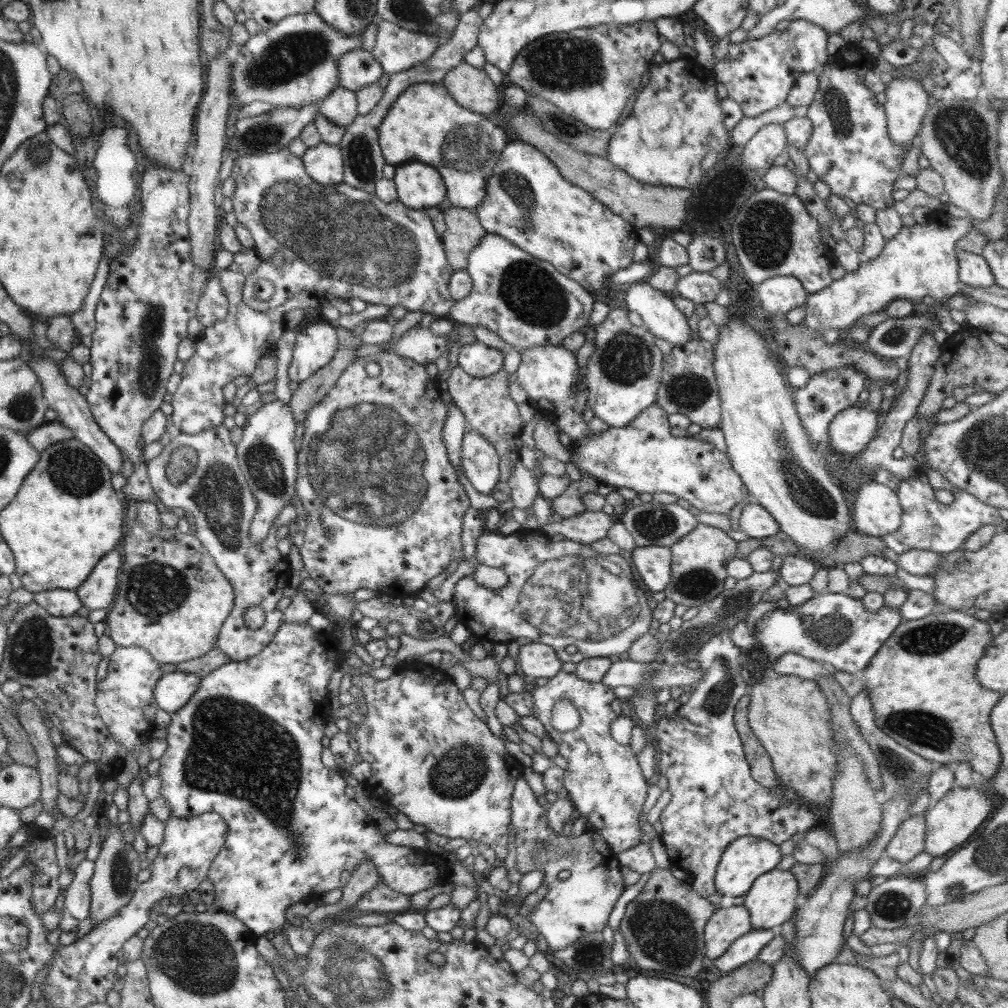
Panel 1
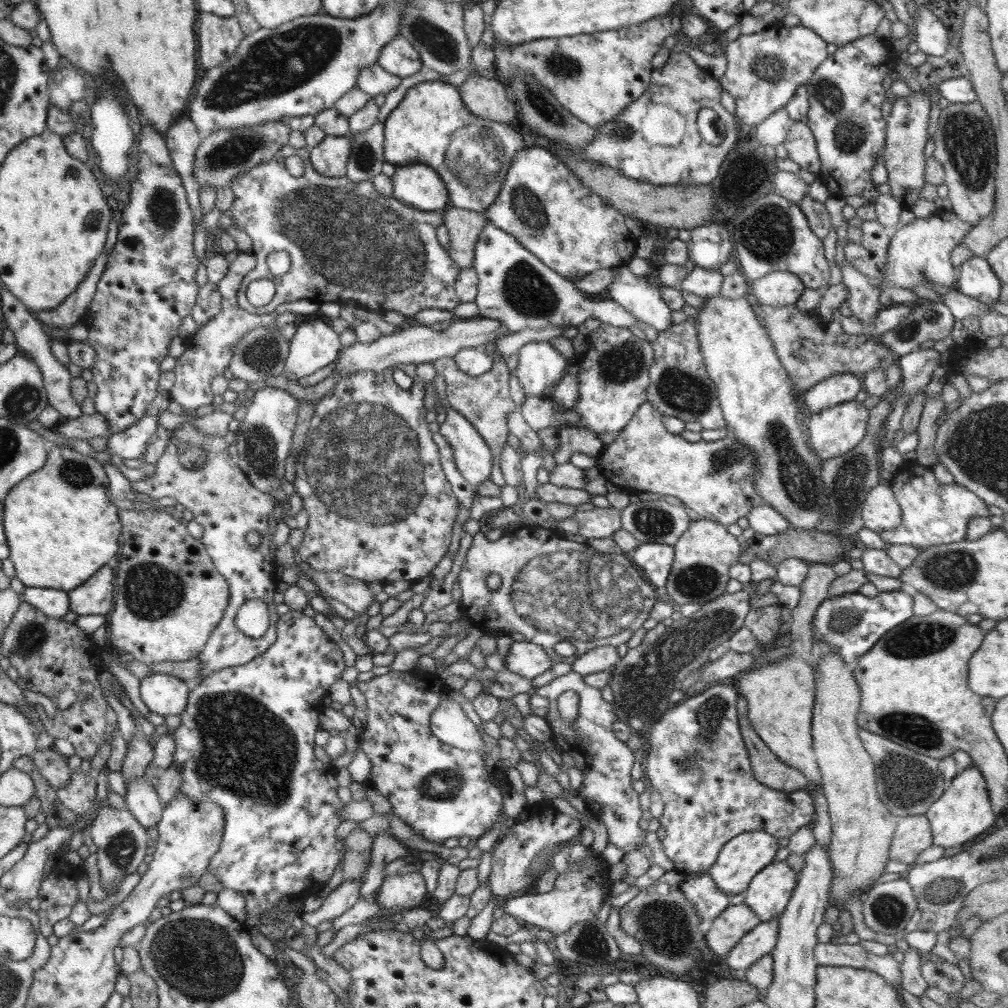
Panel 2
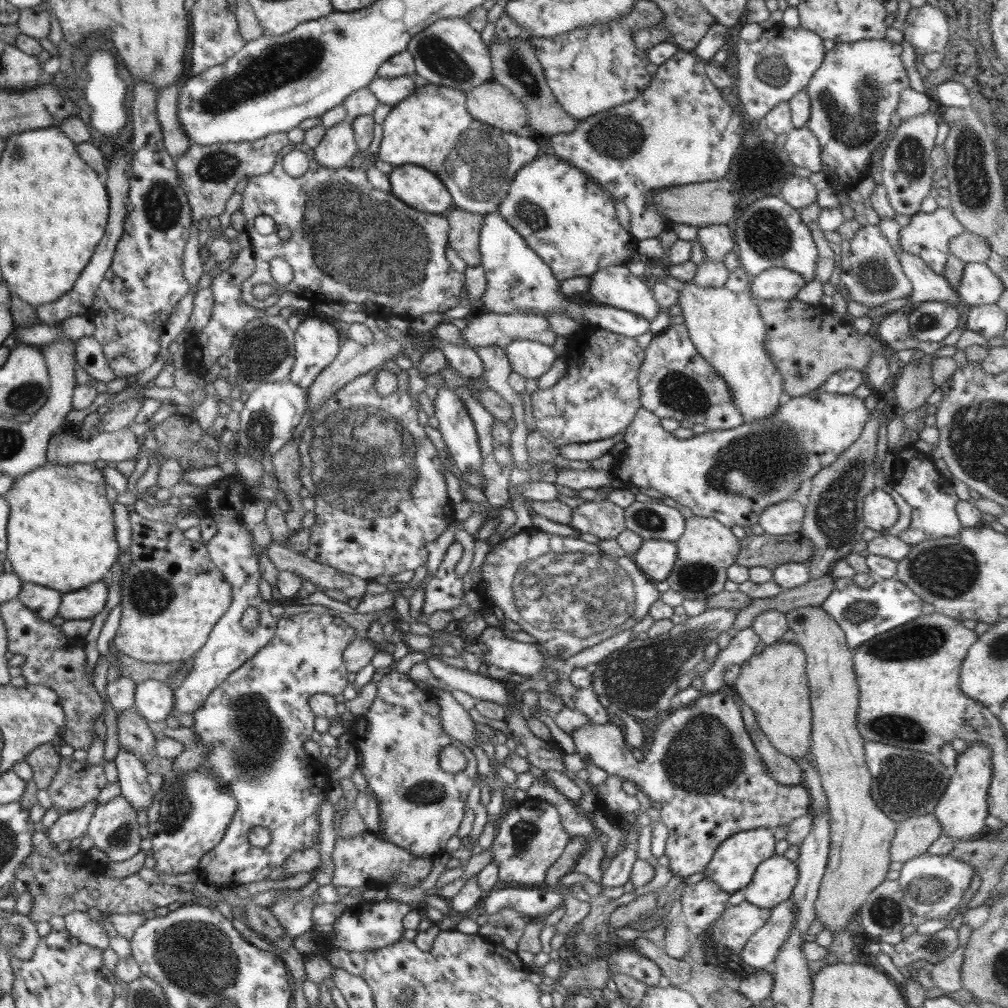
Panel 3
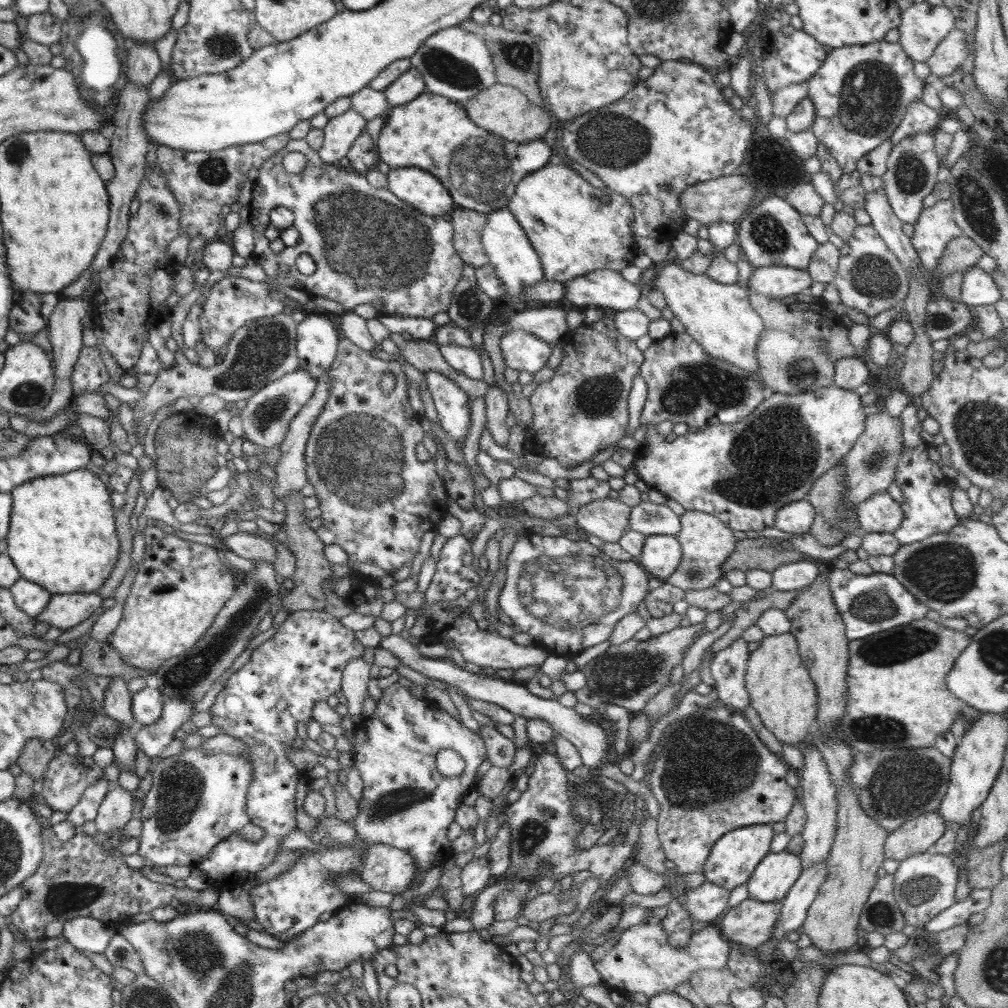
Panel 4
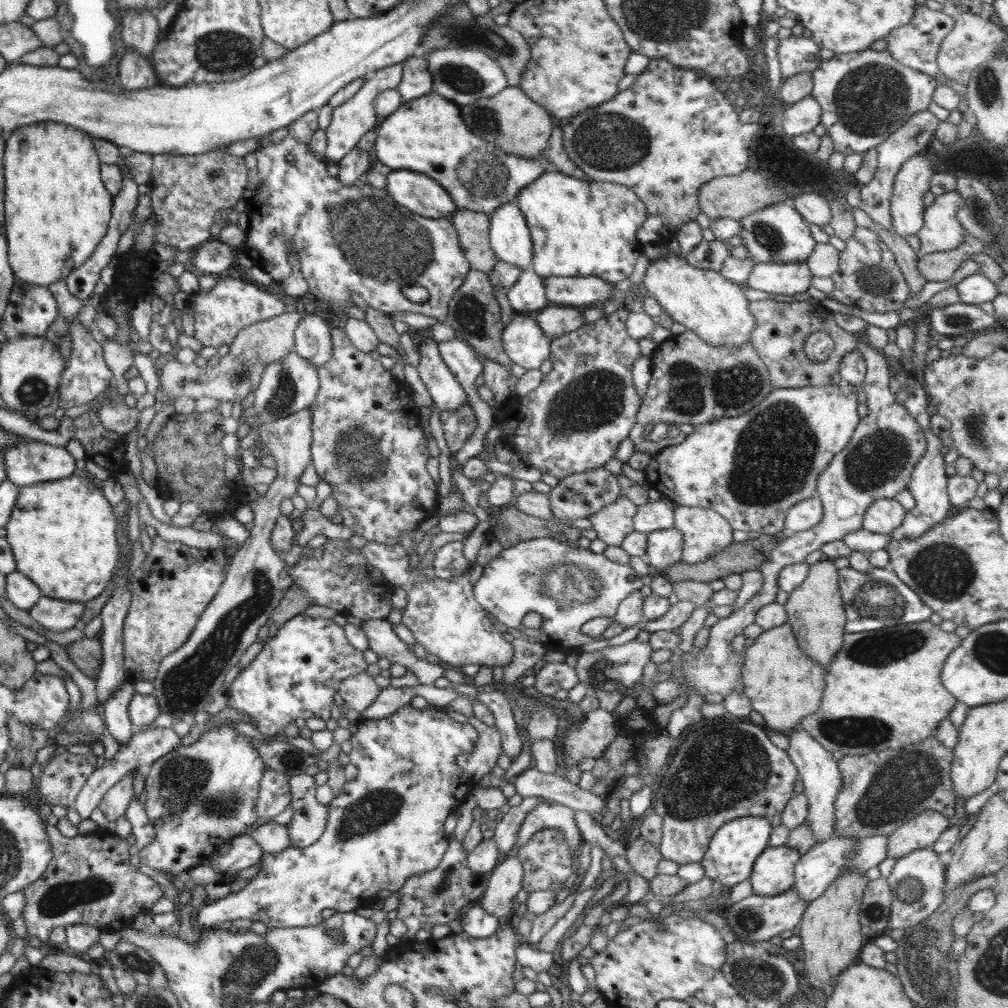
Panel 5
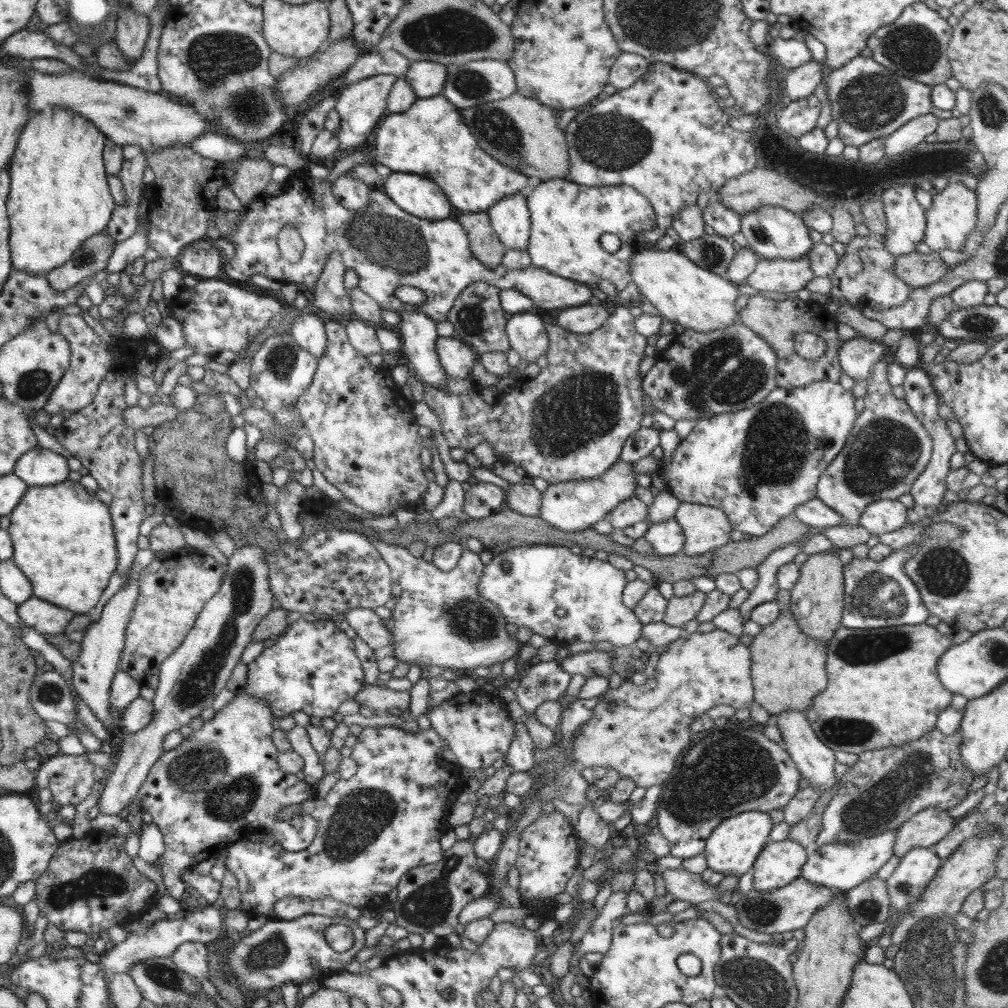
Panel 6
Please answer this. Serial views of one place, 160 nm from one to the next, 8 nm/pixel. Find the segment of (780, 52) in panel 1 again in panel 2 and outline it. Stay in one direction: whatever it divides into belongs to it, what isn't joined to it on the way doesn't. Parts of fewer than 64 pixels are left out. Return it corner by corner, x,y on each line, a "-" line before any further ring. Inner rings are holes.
779,23
756,34
740,35
734,42
728,42
724,54
728,66
719,80
721,88
736,100
734,116
752,127
776,110
784,109
798,86
810,81
828,56
827,43
812,29
801,25
785,28

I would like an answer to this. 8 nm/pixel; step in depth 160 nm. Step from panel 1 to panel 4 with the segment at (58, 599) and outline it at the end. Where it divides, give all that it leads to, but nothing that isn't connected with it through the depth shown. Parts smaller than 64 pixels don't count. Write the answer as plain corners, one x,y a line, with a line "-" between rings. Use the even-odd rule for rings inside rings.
21,577
14,582
10,592
14,597
16,606
34,618
44,610
52,597
52,593
42,586

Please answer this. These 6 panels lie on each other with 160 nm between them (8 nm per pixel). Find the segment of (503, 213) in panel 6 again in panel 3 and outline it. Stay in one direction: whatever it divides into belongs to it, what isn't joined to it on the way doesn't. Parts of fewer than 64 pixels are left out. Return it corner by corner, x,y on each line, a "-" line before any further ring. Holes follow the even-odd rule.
500,213
485,215
479,236
479,251
481,264
487,278
487,289
481,298
484,307
490,314
534,314
549,316
562,314
580,322
588,320
589,324
599,326
604,330
636,338
648,332
650,321
635,313
613,308
607,305
580,306
568,301
559,289
560,281
554,276
552,269
546,264
518,234
500,216

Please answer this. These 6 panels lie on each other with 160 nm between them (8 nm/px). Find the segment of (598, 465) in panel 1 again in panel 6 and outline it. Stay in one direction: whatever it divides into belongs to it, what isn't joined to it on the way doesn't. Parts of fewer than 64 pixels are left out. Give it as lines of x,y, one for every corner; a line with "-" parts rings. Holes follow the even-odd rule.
819,380
811,382
804,387
776,387
770,391
770,394
759,403
750,408
743,408
739,411
722,413
708,418
698,420
692,431
686,438
681,439
679,447
676,448
668,464
663,464
660,471
665,474
667,487
681,503
694,503
712,506
718,508
728,518
733,530
740,531
746,537
760,537
767,534
776,526
776,524
794,513
797,507
816,498
817,482
824,469
836,458
836,455
842,450
852,427
857,419
856,408
854,407
855,398
852,392
846,390
839,382
835,383
829,380

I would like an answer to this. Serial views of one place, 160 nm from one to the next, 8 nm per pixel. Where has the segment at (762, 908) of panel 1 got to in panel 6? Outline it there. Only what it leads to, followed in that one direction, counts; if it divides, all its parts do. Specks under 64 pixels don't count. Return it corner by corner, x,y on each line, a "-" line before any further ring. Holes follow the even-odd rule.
769,840
755,860
753,888
768,892
801,876
809,851
796,841

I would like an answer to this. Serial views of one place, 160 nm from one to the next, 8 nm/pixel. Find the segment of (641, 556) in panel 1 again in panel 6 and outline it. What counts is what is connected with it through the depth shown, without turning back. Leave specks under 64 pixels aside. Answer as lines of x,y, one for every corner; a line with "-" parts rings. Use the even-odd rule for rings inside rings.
675,519
652,524
644,536
655,555
674,556
683,552
685,535

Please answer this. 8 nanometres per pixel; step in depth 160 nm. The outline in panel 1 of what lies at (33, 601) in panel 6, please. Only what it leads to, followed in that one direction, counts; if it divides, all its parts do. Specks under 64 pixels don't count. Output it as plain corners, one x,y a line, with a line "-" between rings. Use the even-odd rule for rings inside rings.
120,548
106,553
92,574
76,589
83,606
90,610
109,609
118,592
119,575
123,564

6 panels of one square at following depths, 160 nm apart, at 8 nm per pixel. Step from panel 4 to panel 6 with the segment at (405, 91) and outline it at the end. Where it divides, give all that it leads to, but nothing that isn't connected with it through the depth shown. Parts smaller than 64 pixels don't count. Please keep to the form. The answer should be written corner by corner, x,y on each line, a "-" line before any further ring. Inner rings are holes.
412,61
403,77
416,98
441,95
446,80
446,67
429,61

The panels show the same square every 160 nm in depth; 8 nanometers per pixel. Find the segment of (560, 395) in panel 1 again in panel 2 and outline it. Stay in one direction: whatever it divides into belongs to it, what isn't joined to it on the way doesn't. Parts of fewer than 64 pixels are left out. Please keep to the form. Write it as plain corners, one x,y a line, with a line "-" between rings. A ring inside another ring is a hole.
549,341
528,342
519,350
518,356
516,376
526,395
542,394
544,388
556,382
569,366
568,358
564,358
-
566,425
558,429
558,436
560,443
556,451
553,452
557,464
569,462
569,458
575,452
583,452
598,459
605,447
604,442
598,439
598,434
589,428

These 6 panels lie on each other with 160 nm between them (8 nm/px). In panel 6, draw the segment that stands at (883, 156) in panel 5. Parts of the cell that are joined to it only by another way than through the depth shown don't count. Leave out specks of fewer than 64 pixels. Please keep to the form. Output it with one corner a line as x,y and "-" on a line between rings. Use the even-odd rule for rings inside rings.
931,113
917,116
909,120
895,130
890,136
885,138
885,156
891,158
902,154
908,150
912,150
914,146
920,144
928,136
937,129
939,119

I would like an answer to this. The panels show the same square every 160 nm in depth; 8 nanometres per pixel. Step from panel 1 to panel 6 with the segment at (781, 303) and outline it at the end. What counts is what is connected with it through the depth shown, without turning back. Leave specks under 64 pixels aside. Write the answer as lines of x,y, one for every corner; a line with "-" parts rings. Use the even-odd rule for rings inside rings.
808,257
798,260
760,258
744,284
760,292
798,292
815,277

